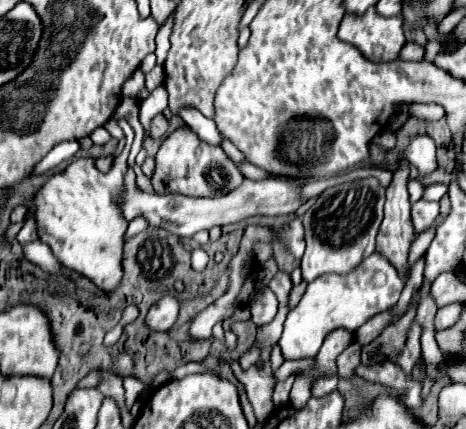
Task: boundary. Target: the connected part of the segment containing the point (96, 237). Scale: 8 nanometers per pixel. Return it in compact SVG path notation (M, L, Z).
M125 119L119 120L118 124L124 132L126 144L110 172L100 172L96 168L96 158L78 158L66 170L50 176L32 198L40 240L52 248L52 254L64 266L92 278L92 282L106 292L114 292L124 276L122 248L128 222L120 212L118 198L124 194L124 174L135 136Z

